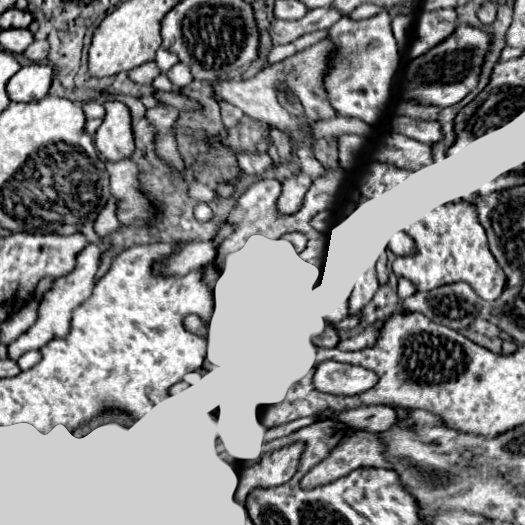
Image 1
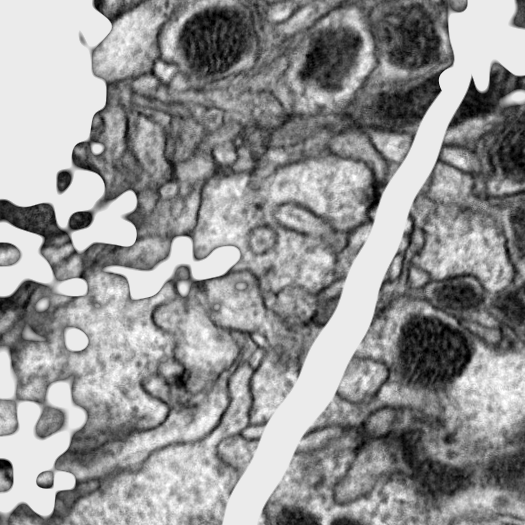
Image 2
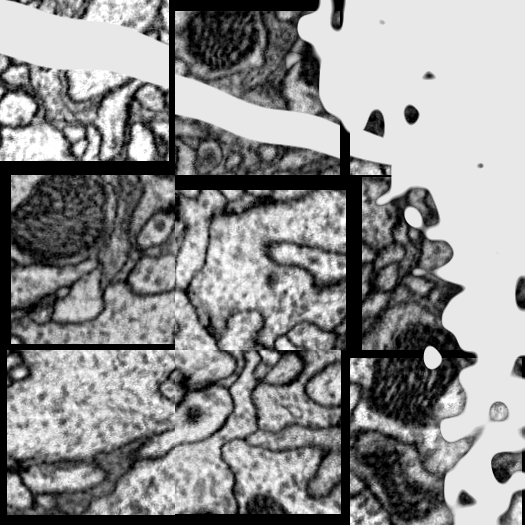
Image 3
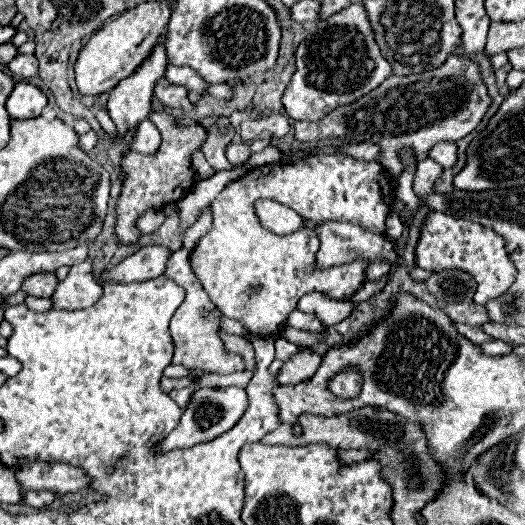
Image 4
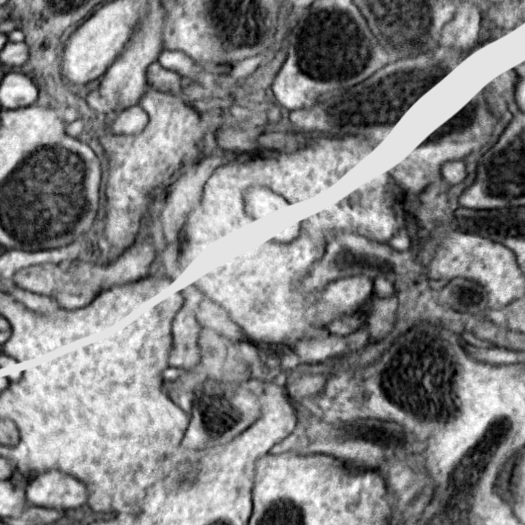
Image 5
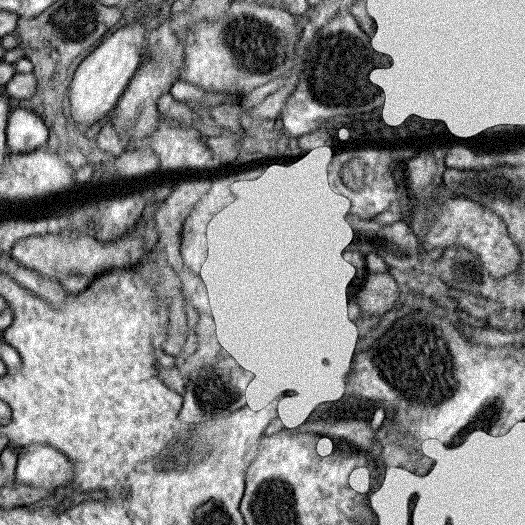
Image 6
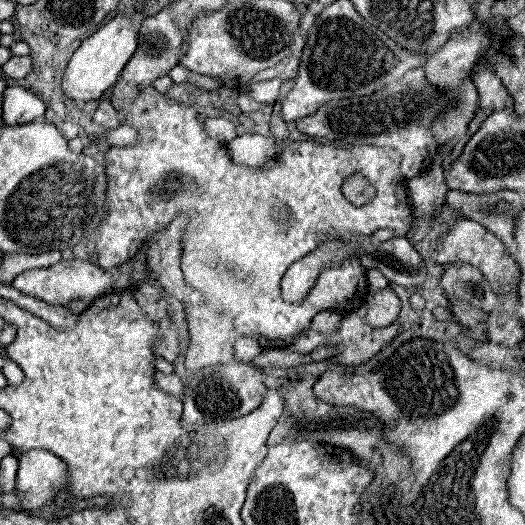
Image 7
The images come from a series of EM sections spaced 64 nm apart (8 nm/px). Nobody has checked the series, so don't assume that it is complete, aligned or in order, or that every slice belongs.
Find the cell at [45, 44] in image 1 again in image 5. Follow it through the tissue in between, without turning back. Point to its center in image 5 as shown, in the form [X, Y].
[15, 54]

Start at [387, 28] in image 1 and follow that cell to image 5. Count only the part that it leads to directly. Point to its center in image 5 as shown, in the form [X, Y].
[333, 47]

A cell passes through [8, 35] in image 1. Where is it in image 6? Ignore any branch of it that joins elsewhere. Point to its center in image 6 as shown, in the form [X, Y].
[0, 75]

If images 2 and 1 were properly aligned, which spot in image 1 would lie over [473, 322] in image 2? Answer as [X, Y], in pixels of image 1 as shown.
[472, 332]

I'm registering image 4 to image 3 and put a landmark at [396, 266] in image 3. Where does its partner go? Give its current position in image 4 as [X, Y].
[387, 252]

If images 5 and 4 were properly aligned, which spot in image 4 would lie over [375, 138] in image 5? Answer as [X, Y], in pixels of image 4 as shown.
[381, 148]

